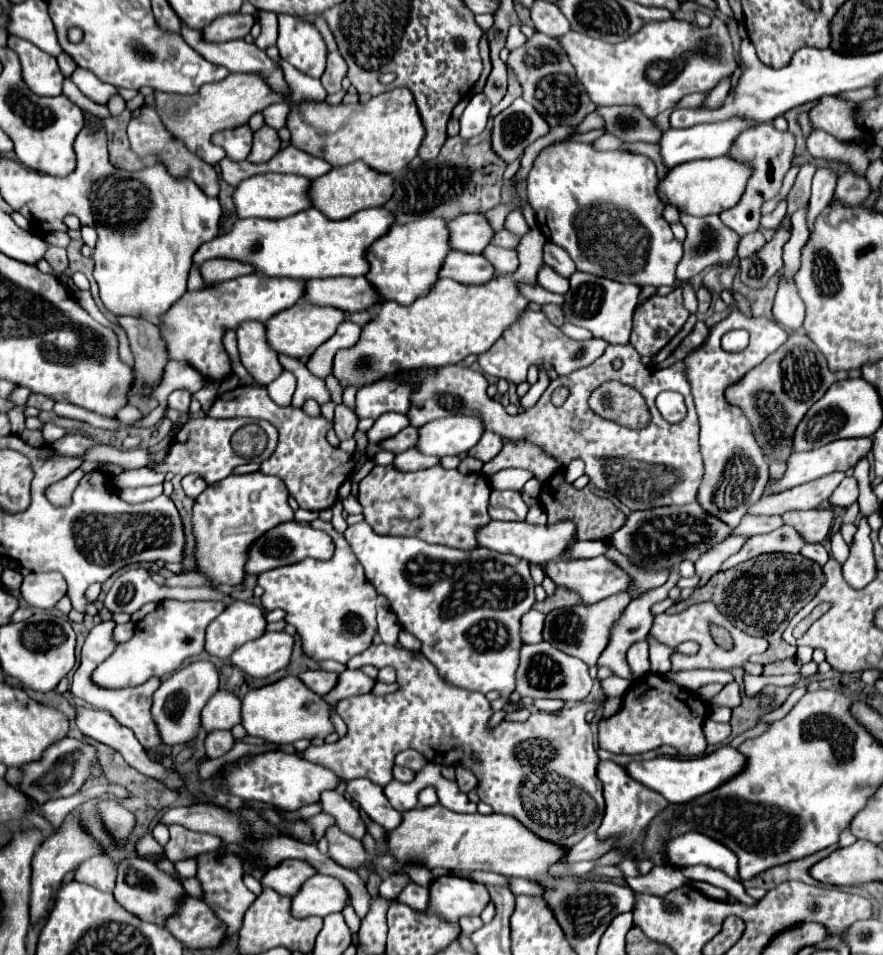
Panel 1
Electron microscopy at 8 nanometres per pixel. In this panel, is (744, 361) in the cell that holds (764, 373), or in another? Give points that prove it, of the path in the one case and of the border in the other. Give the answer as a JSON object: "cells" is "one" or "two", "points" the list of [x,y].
{"cells":"two","points":[[730,385],[742,380],[747,372],[750,372],[756,365],[761,364],[764,359],[769,357],[769,354],[778,349]]}

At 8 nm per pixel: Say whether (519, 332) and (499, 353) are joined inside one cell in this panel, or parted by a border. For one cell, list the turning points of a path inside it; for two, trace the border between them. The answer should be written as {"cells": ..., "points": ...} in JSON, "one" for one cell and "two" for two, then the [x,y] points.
{"cells":"one","points":[[512,345]]}

